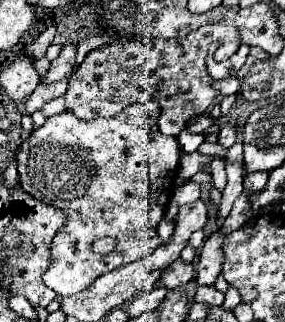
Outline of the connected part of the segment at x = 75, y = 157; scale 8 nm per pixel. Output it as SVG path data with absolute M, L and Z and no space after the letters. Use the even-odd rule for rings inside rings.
M156 100L128 106L112 118L96 118L92 122L84 122L72 112L62 112L48 118L44 126L34 130L20 144L16 152L16 162L22 190L38 198L40 202L52 204L68 214L68 226L64 228L64 234L58 234L52 242L52 264L42 276L44 284L56 290L58 296L82 292L98 276L122 264L140 260L162 244L156 228L174 190L180 162L180 146L176 137L160 134L158 116L160 106ZM102 236L112 236L116 240L116 246L110 254L96 254L92 250L92 244Z

